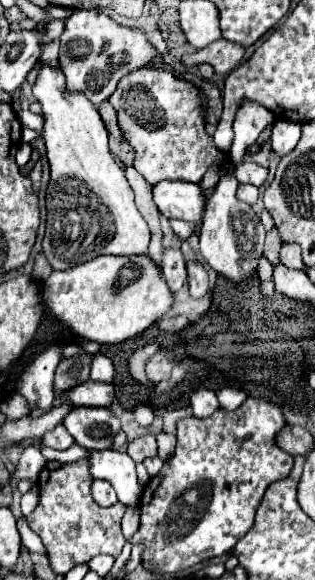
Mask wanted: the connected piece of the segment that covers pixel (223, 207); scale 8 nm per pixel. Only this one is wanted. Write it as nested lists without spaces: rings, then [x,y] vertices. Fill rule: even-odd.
[[[234,174],[220,176],[214,194],[208,200],[204,222],[200,228],[200,254],[204,256],[204,260],[210,264],[214,272],[222,274],[226,280],[234,284],[240,284],[254,276],[258,262],[264,256],[266,230],[258,214],[252,210],[252,206],[236,200],[236,186],[238,180]]]

